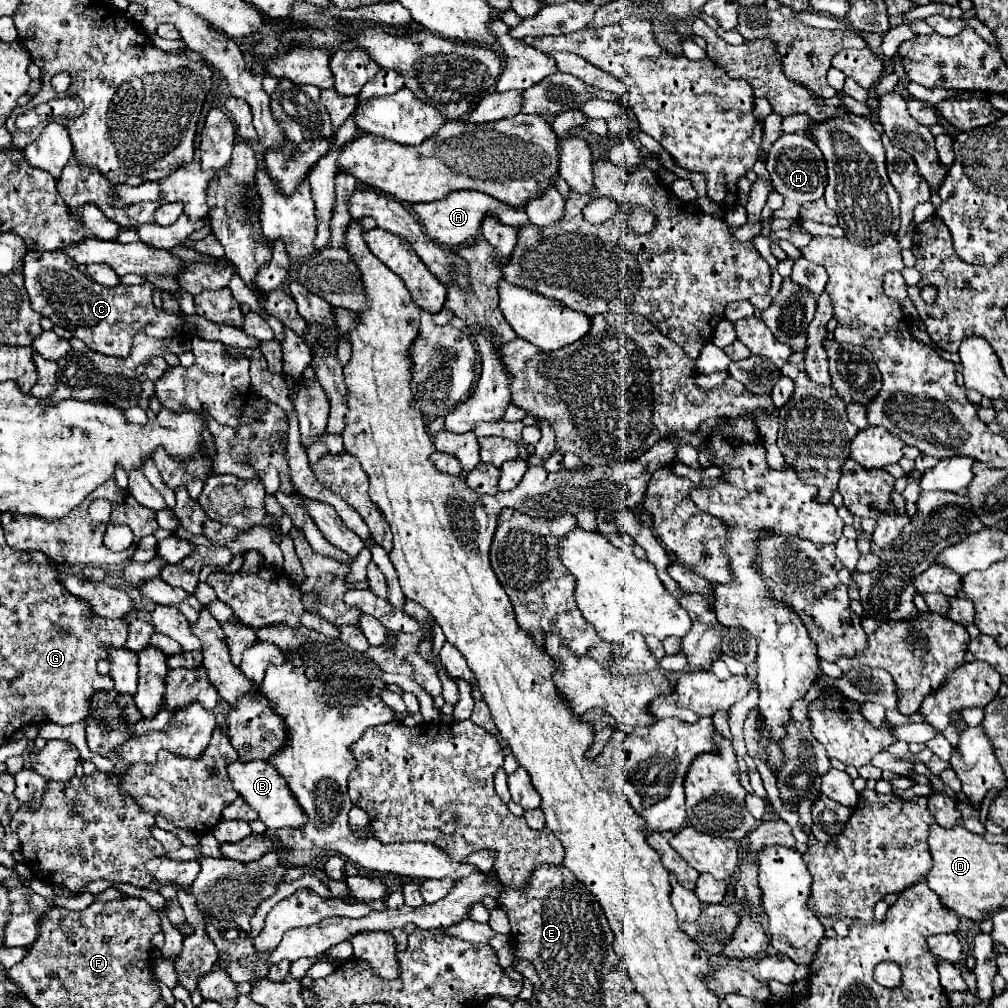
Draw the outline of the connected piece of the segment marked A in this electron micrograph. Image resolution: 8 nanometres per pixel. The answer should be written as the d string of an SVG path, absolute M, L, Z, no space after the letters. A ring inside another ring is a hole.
M453 191L449 193L445 199L441 201L431 201L431 203L415 203L413 205L413 213L417 215L421 227L423 227L423 233L443 245L443 247L453 247L453 245L461 245L465 243L467 239L475 237L479 233L479 227L485 219L485 213L487 211L495 211L499 215L499 219L503 219L503 223L511 223L511 225L517 225L517 227L523 227L529 223L527 219L527 213L525 211L515 211L511 207L507 207L505 203L499 203L495 201L493 197L489 195L483 195L481 191Z

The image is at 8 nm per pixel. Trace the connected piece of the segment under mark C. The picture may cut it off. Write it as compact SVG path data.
M27 251L23 259L23 277L31 307L39 315L69 329L89 349L103 355L127 357L133 337L143 331L147 321L181 321L177 315L155 309L151 283L107 289L95 283L87 275L87 267L75 263L65 251Z

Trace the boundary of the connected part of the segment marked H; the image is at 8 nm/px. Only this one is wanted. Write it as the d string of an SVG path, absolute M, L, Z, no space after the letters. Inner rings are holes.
M789 133L779 137L773 143L773 147L767 153L767 171L771 177L773 189L785 199L783 207L773 213L773 219L779 219L779 217L799 219L799 209L803 203L823 197L823 191L827 185L825 159L819 147L813 141L809 141L803 133Z

